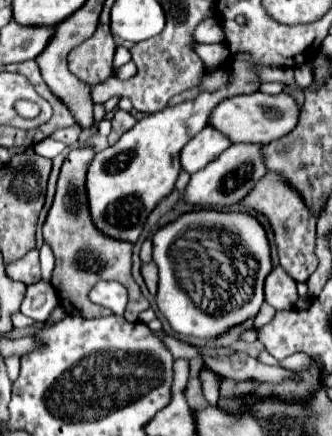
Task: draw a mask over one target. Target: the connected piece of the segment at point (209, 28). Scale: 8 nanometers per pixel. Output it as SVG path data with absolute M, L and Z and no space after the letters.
M205 19L199 23L199 27L195 29L195 41L197 43L223 43L225 35L223 35L223 29L217 21L213 19Z

